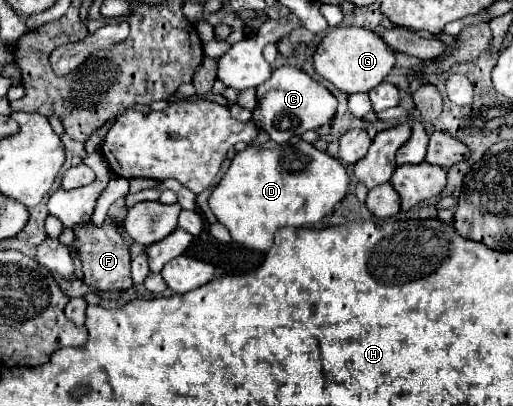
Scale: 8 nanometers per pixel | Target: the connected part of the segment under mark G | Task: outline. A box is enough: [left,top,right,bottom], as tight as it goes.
[313,27,395,93]

